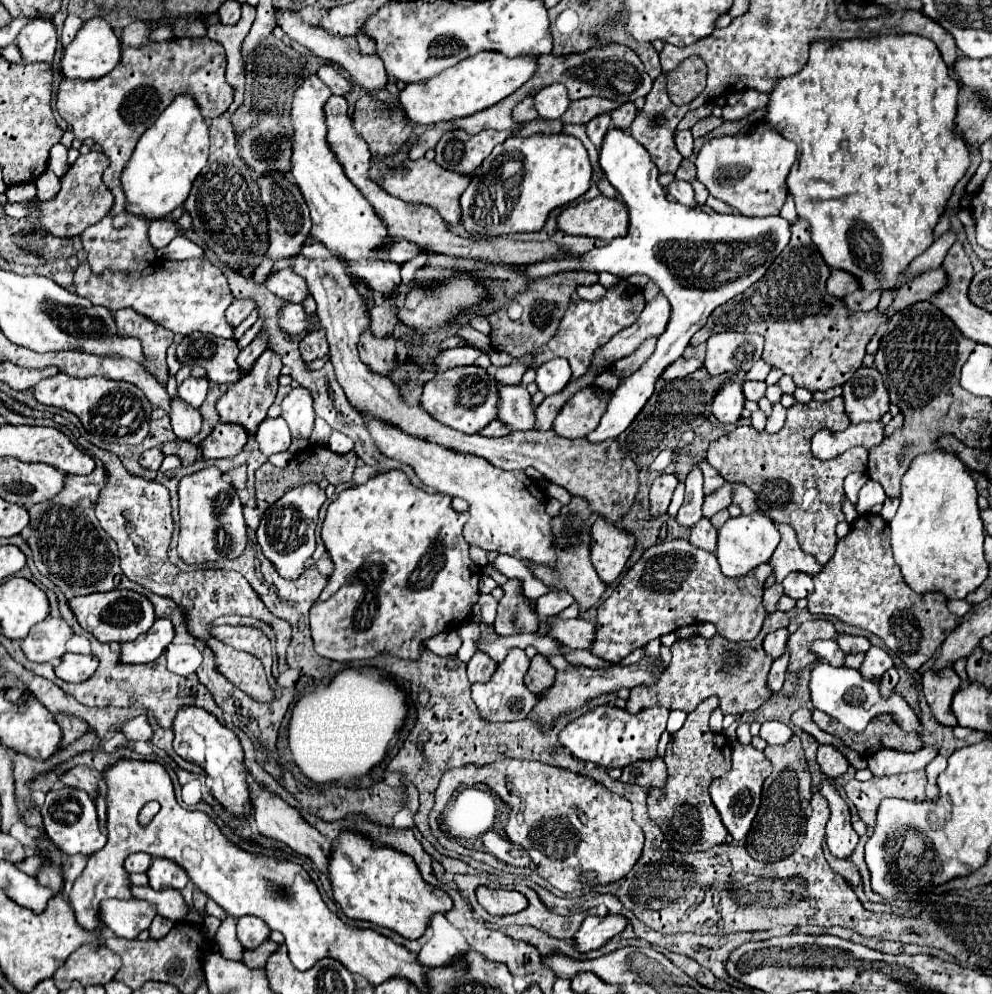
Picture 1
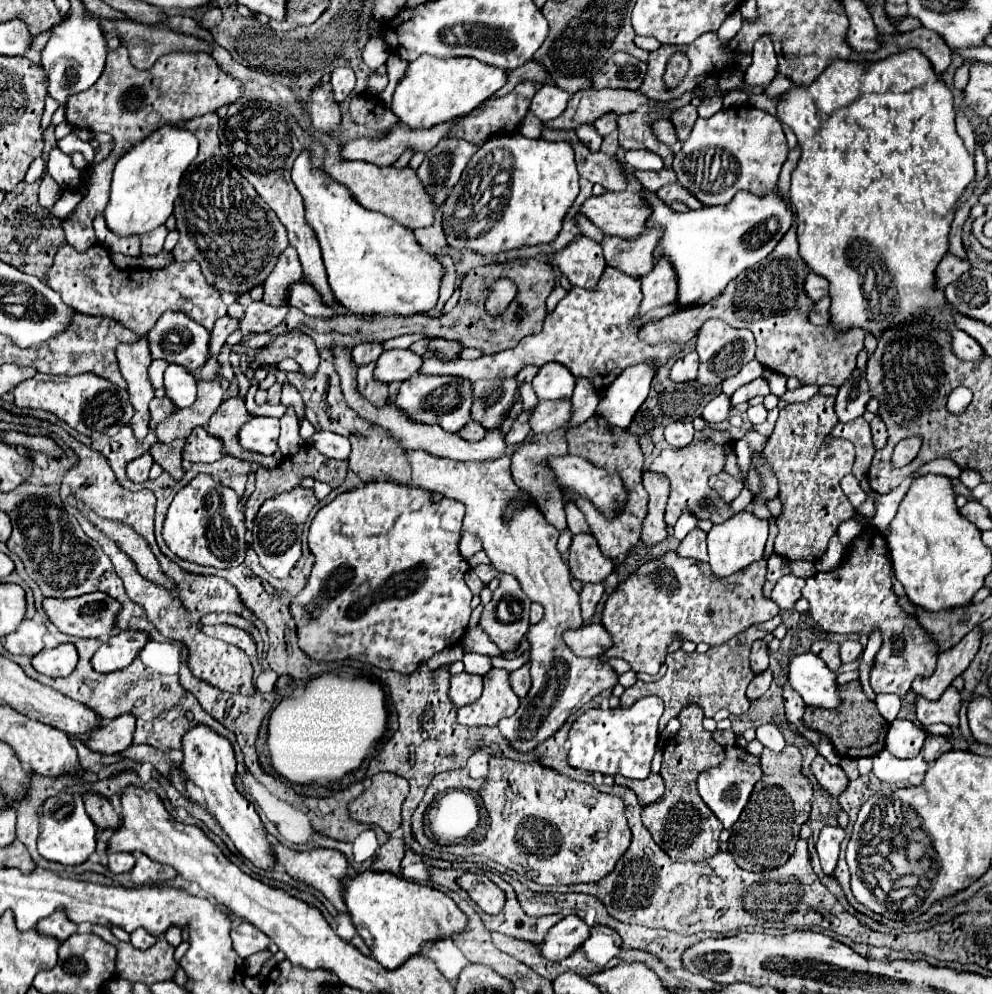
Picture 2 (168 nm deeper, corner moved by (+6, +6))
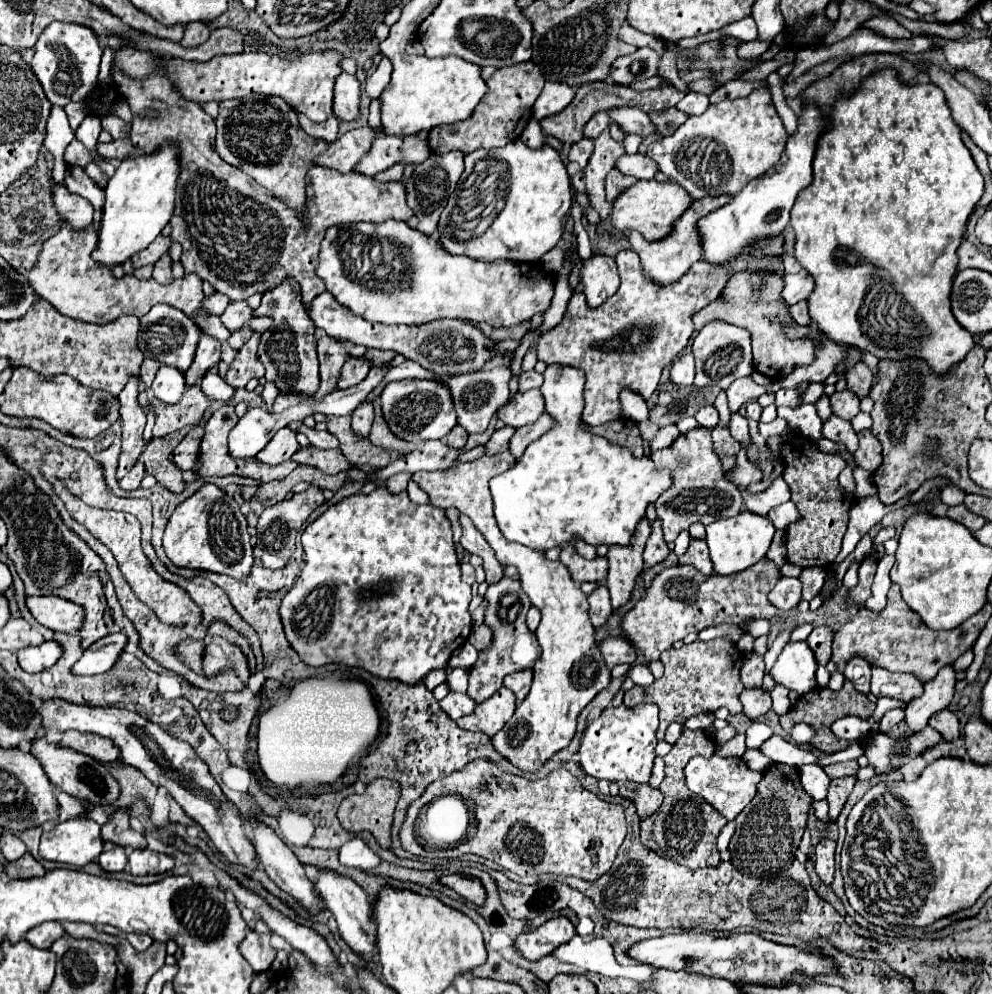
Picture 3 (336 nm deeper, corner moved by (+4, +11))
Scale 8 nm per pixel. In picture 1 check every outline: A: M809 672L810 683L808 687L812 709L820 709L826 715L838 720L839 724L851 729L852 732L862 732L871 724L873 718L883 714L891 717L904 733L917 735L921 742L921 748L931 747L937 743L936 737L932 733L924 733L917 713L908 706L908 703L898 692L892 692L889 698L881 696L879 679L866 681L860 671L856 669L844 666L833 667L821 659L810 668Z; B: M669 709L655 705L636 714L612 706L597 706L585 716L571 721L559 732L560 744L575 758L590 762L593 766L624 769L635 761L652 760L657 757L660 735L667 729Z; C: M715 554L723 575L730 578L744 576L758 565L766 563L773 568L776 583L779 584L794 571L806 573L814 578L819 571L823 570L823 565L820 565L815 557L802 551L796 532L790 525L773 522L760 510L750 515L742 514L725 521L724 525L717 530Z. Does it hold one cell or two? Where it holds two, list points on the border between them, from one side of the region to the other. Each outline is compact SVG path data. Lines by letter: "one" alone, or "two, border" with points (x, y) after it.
A: one
B: one
C: two, border (775, 522), (774, 525), (780, 539), (773, 550), (769, 562)

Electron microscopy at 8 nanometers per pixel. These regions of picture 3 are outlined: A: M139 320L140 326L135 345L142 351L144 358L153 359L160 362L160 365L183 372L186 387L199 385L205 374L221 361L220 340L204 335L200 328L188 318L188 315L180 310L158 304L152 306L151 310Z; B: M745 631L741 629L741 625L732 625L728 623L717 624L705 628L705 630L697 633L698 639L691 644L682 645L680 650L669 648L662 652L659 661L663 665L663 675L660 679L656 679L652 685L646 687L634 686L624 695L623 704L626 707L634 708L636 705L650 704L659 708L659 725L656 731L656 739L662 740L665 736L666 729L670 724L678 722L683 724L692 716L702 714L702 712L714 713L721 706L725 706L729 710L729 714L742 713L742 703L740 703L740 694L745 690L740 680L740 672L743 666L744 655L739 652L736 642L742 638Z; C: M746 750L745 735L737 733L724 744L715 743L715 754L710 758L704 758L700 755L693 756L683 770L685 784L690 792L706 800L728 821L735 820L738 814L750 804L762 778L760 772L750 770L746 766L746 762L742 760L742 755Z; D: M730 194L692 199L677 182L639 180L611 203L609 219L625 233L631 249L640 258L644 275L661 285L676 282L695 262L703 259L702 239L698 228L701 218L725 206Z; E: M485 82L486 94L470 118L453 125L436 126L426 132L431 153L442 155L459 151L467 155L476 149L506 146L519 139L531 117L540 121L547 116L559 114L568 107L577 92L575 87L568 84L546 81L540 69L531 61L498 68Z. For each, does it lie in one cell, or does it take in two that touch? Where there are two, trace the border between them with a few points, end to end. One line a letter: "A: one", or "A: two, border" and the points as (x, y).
A: two, border (203, 334), (197, 341), (192, 360), (183, 373)
B: two, border (698, 639), (708, 640), (726, 637), (735, 645)
C: two, border (715, 753), (722, 756), (741, 758)
D: two, border (695, 201), (675, 221), (666, 237), (648, 241), (636, 230), (628, 230), (625, 233)
E: two, border (547, 81), (542, 86), (531, 108), (533, 116)

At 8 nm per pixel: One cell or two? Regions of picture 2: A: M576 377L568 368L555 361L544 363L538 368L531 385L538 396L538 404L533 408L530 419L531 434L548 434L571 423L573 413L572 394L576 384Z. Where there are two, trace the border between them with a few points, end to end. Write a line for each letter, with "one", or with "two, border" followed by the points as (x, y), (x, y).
A: two, border (570, 398), (562, 397), (555, 400), (539, 400)

